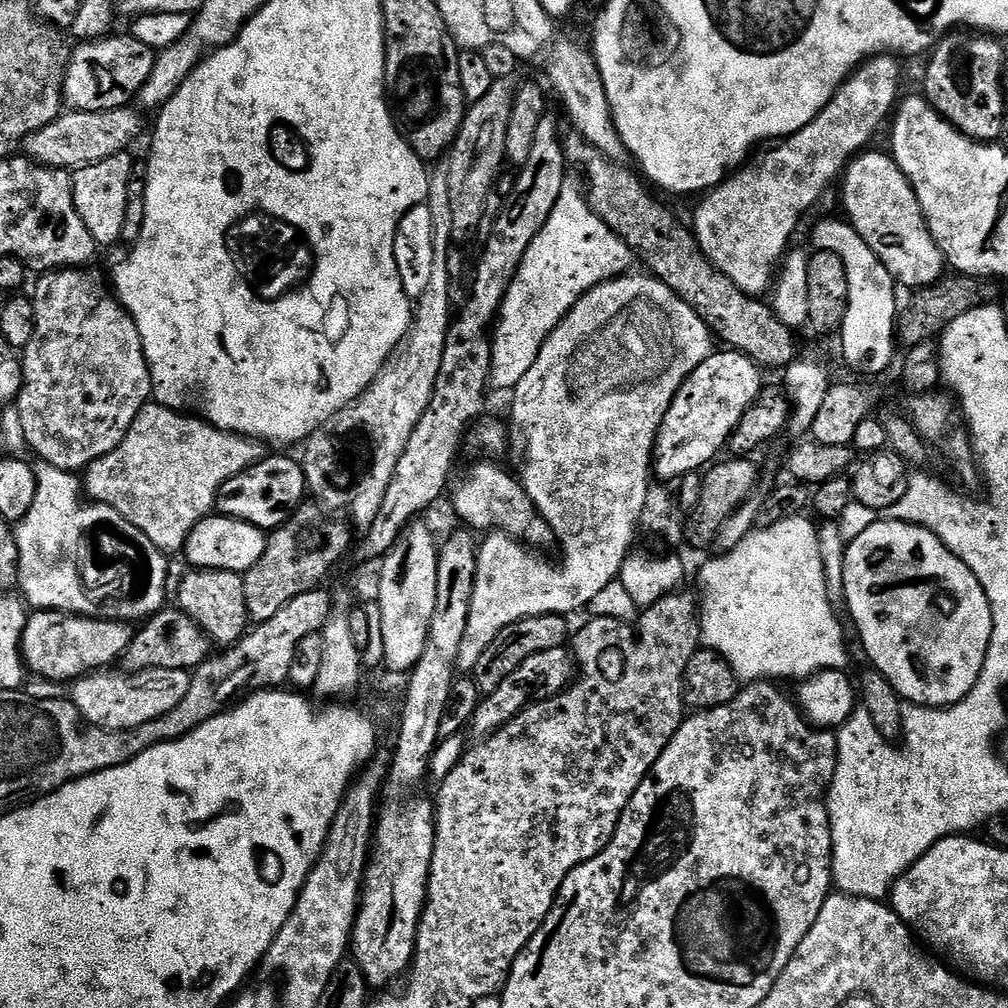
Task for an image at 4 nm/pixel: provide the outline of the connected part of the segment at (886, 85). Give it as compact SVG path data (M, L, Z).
M874 56L865 60L841 84L840 89L832 95L830 102L821 112L809 124L802 126L802 130L777 143L773 147L777 148L773 152L766 153L757 168L741 167L701 199L705 200L696 208L696 224L694 223L700 251L745 296L760 298L765 295L764 291L767 293L773 287L778 265L789 251L788 243L791 242L800 219L823 198L824 191L835 180L837 183L838 177L848 167L850 161L871 145L868 143L875 138L876 131L883 124L885 127L901 95L900 64L901 61L894 56Z

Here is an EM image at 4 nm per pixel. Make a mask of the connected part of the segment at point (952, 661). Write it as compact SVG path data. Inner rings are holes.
M895 518L877 519L870 530L865 530L858 538L854 538L847 545L846 566L844 567L844 602L846 612L852 615L852 620L856 623L856 632L860 635L860 644L864 647L864 652L868 655L868 660L873 669L884 676L886 682L893 687L901 701L922 704L928 708L946 708L950 704L957 704L959 700L964 700L970 690L974 690L974 682L978 682L978 674L982 674L986 654L990 646L992 637L992 611L990 602L970 566L962 562L955 554L944 545L930 530L926 530L917 524L907 524Z

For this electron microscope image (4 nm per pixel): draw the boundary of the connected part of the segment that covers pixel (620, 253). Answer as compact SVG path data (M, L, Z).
M572 178L565 179L562 194L546 226L530 242L522 266L514 274L504 295L500 315L494 325L492 337L491 387L511 390L526 378L538 350L546 338L562 322L564 315L577 304L594 286L605 284L617 276L626 276L633 271L634 253L622 238L588 204L585 189Z

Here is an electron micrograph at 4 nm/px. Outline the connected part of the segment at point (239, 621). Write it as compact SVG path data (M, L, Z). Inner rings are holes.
M188 570L180 584L179 611L184 612L205 633L213 645L231 646L238 643L250 628L246 610L244 577L239 572L226 570Z

